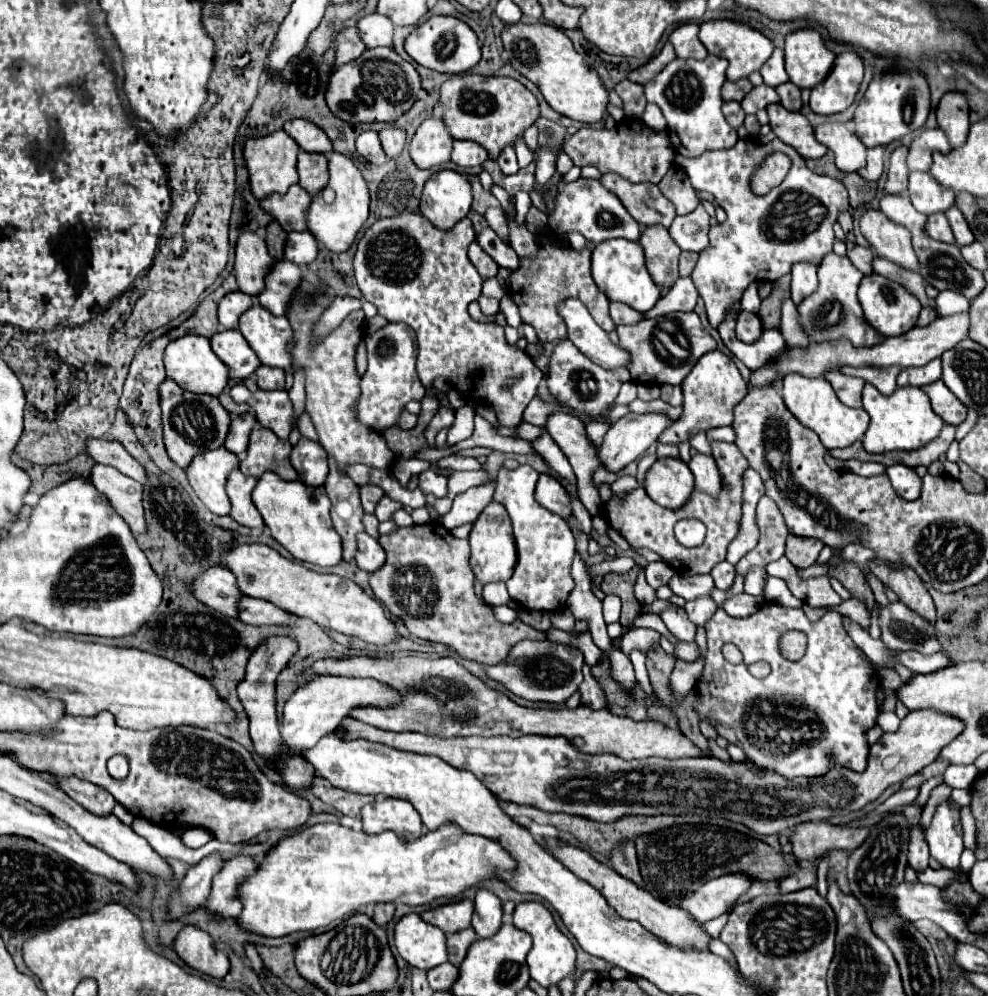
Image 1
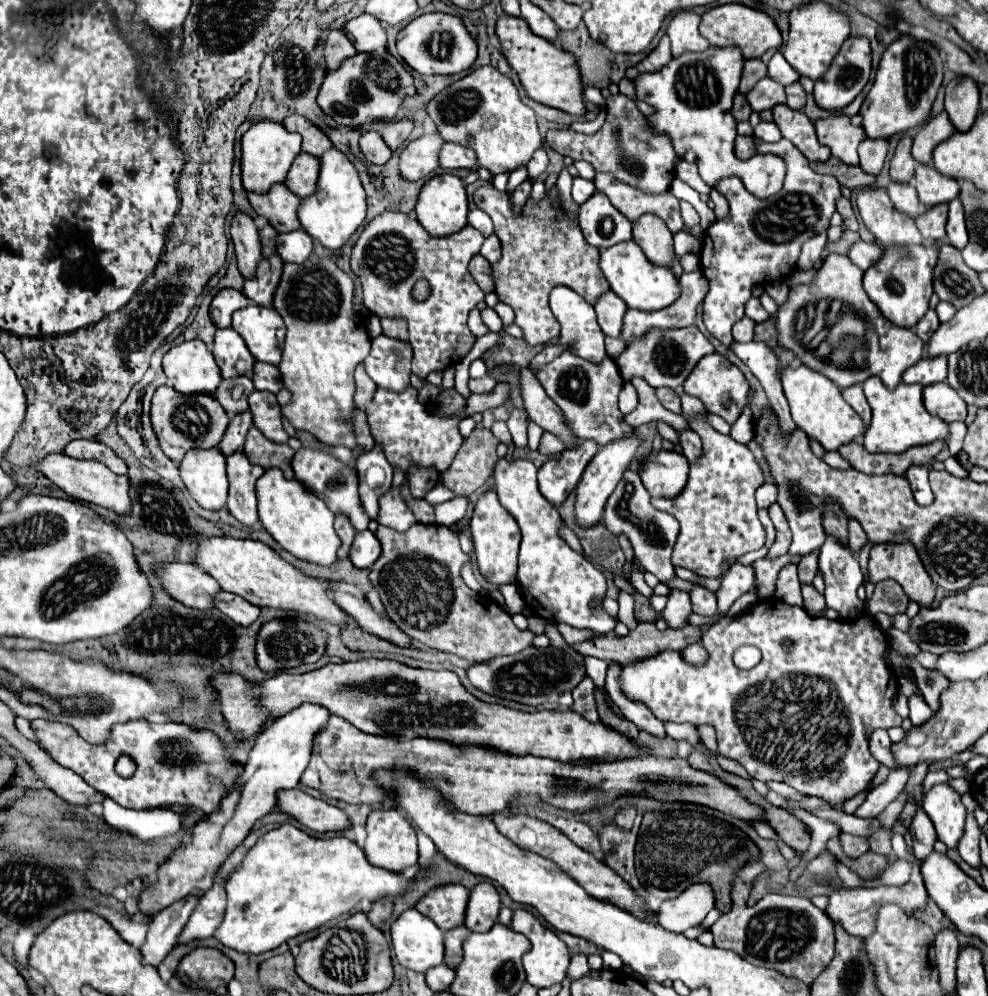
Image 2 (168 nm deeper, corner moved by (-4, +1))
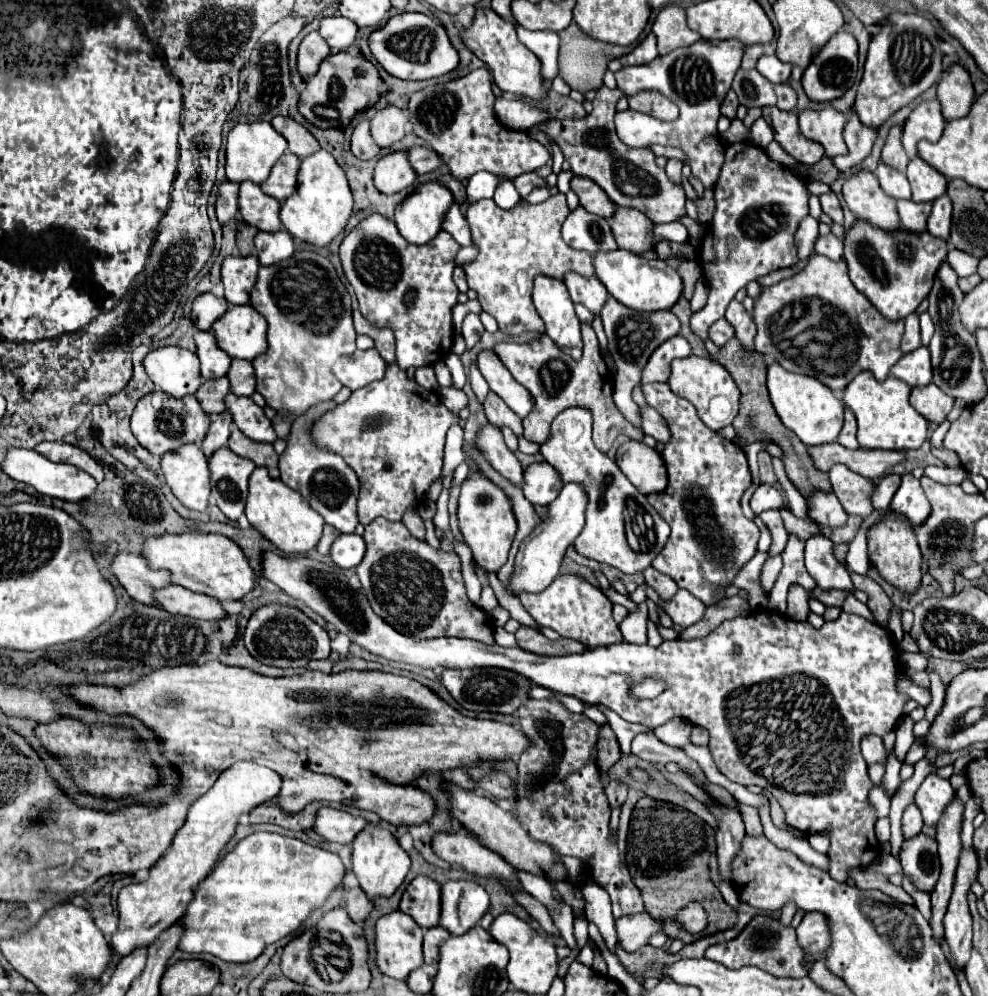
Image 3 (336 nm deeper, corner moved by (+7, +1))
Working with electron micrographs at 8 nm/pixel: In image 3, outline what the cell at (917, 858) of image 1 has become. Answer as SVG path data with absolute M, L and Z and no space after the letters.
M909 804L903 812L903 836L909 840L913 836L917 836L923 828L923 820L921 820L921 812L915 804Z

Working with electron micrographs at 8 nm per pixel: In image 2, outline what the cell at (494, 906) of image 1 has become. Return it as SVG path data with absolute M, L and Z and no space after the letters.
M480 882L470 892L464 924L472 932L488 932L498 920L498 910L500 898L496 888L490 882Z

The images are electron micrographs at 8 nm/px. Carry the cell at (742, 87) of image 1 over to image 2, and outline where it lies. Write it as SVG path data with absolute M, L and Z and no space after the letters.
M760 58L746 60L746 62L744 62L744 72L742 72L742 80L740 80L740 88L738 88L738 92L746 94L748 88L750 88L756 80L764 78L766 74L768 74L768 68L766 68L766 64L764 64Z

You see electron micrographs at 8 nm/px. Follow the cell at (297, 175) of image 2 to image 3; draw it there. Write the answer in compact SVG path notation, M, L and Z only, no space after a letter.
M285 152L281 160L277 160L277 164L271 168L271 174L261 184L261 190L265 190L265 194L283 202L291 192L295 192L299 164L301 160L297 156L293 156L291 152Z

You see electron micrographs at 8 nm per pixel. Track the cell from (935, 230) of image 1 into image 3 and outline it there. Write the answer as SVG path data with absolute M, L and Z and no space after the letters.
M899 200L897 202L897 210L899 210L899 218L901 218L901 226L909 232L925 232L925 224L931 212L931 204L917 204L913 200Z

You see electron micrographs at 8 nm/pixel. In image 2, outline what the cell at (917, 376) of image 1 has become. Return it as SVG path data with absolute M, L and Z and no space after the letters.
M924 356L902 374L902 382L906 384L928 386L944 380L946 380L946 356L936 356L936 358Z

